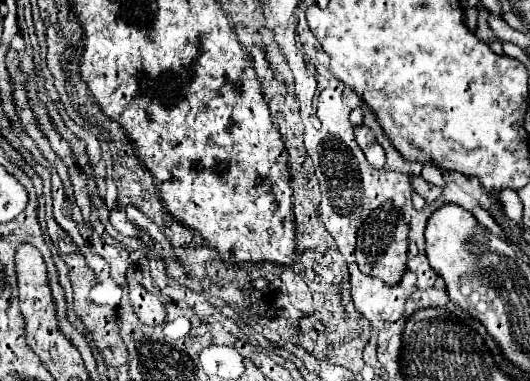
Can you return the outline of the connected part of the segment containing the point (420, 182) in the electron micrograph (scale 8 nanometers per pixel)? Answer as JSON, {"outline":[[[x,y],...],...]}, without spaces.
{"outline":[[[411,176],[411,184],[413,184],[413,190],[417,194],[421,194],[427,202],[435,200],[439,194],[441,194],[441,188],[439,186],[433,186],[429,182],[425,182],[421,176]]]}

